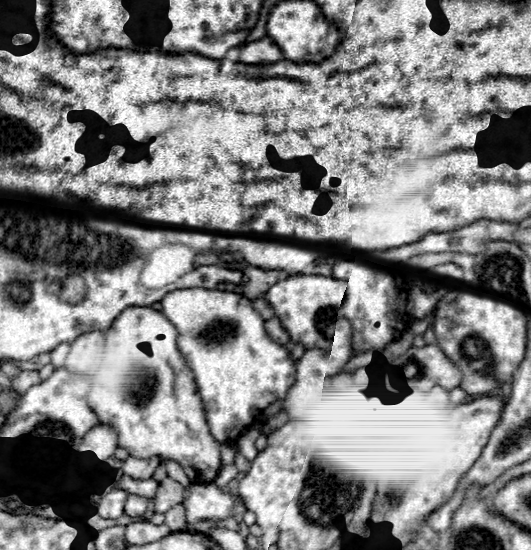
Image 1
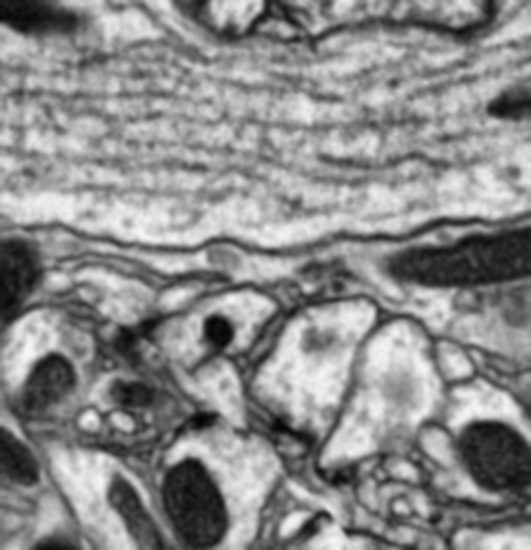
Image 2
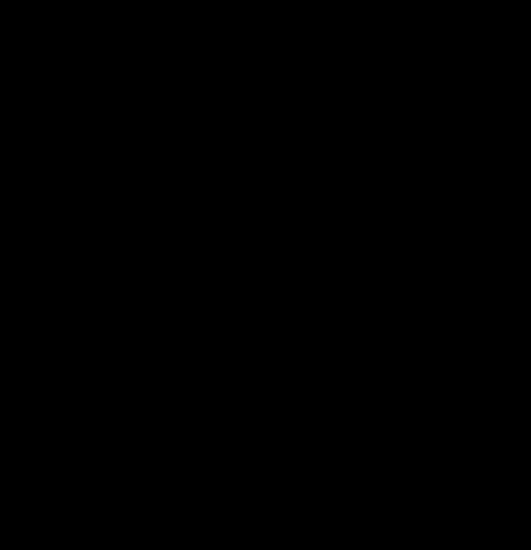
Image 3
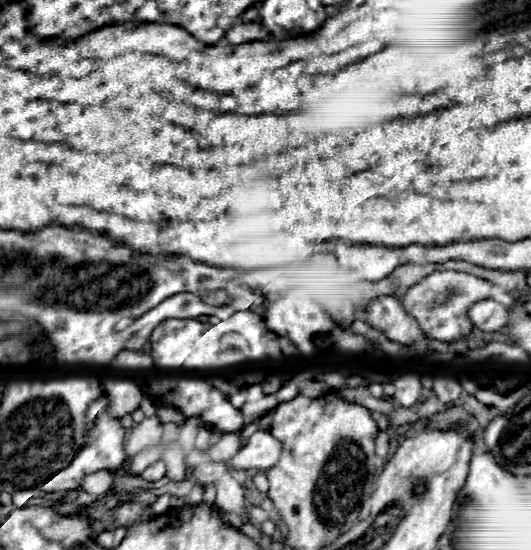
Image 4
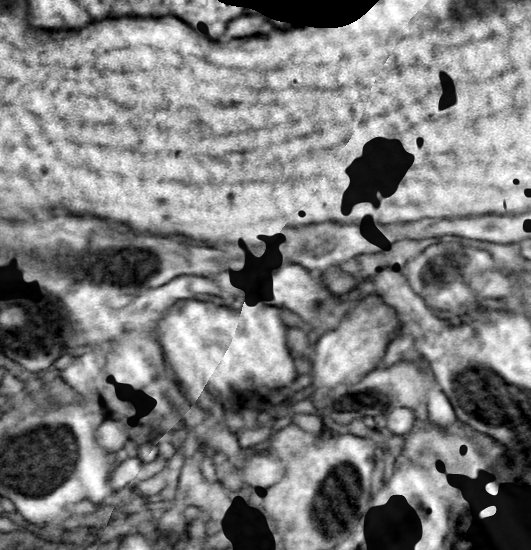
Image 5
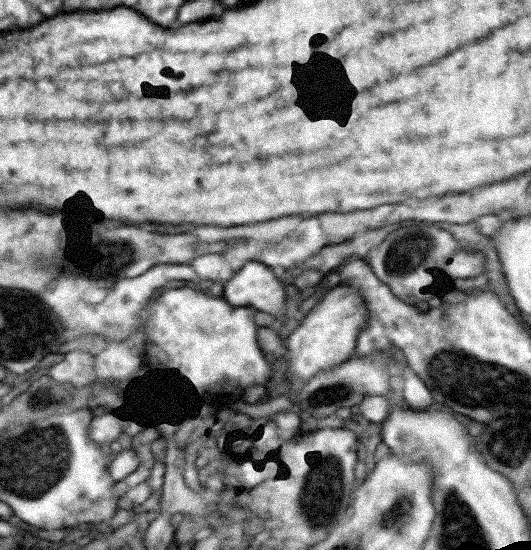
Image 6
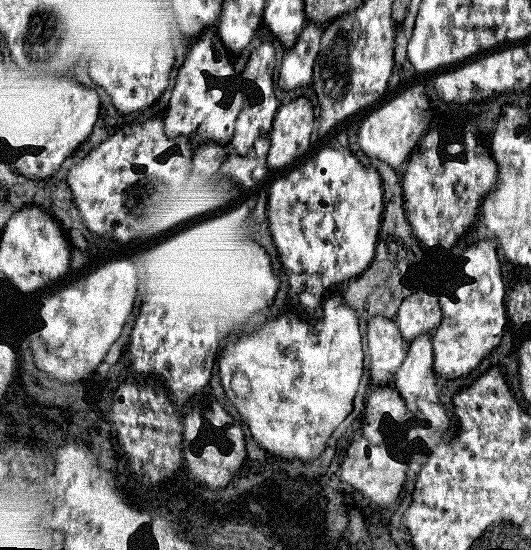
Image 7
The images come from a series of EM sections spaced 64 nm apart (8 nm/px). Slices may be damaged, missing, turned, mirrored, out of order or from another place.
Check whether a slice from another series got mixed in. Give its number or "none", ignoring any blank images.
7

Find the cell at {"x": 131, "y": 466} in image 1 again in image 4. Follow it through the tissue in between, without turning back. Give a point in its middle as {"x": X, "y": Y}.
{"x": 150, "y": 433}

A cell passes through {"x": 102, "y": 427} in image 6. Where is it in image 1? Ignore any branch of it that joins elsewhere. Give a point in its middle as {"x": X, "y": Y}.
{"x": 102, "y": 443}

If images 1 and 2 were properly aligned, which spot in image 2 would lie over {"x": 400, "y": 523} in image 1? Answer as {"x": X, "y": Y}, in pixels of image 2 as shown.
{"x": 127, "y": 543}

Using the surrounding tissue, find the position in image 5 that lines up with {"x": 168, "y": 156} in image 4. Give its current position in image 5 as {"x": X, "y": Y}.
{"x": 172, "y": 146}

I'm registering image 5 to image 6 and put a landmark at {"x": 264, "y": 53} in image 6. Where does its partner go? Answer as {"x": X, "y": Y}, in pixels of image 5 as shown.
{"x": 307, "y": 75}

